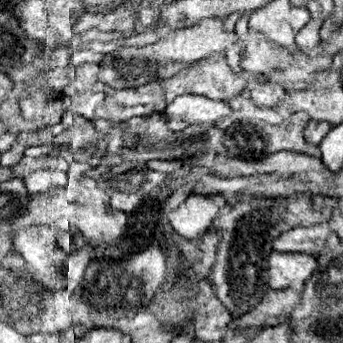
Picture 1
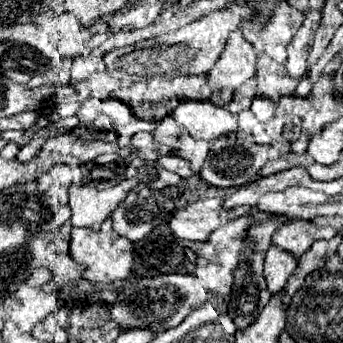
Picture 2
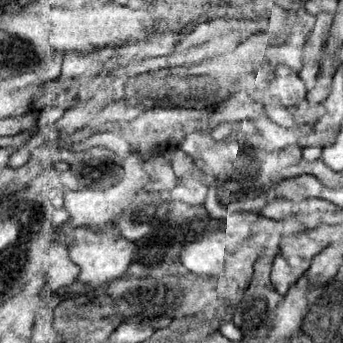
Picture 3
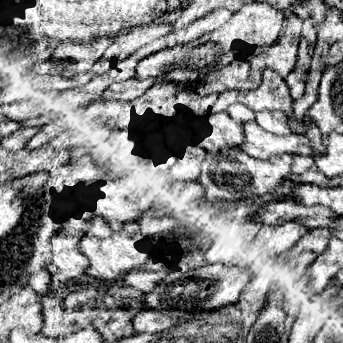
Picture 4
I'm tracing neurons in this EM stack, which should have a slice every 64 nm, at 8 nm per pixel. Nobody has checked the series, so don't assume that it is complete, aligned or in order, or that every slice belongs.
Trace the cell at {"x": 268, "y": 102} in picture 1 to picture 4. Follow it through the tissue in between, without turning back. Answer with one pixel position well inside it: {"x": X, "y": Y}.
{"x": 273, "y": 123}

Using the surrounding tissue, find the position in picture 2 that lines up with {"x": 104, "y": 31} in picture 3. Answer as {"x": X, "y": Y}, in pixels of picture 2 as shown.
{"x": 93, "y": 8}

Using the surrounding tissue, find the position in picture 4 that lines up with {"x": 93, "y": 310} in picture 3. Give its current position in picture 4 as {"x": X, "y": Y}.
{"x": 107, "y": 300}

